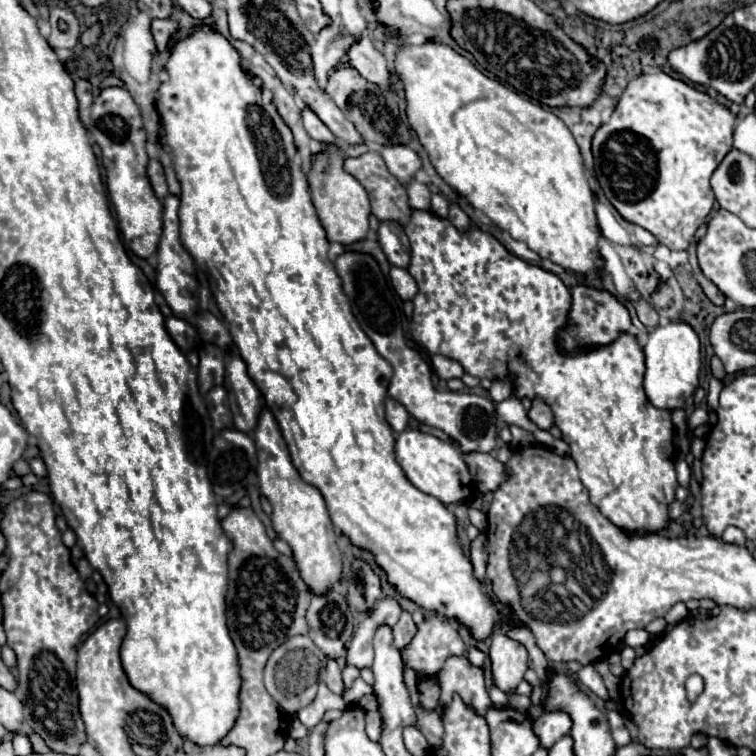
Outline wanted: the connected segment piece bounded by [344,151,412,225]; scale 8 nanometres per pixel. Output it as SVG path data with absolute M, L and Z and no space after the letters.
M364 153L356 159L346 159L344 169L354 175L372 201L372 213L378 219L408 223L412 209L408 207L406 187L386 169L386 163L378 153Z

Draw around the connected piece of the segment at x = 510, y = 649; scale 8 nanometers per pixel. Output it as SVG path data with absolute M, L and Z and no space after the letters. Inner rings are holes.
M494 633L488 655L492 661L494 683L504 693L516 689L524 677L526 663L528 663L526 647L514 639L510 639L504 633Z

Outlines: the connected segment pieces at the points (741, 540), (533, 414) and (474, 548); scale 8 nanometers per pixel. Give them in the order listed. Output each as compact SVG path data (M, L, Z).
M728 527L728 529L724 531L722 539L724 539L726 543L738 543L738 545L744 545L744 543L746 543L744 533L742 533L740 529L736 529L736 527Z
M534 399L532 409L528 411L528 417L530 417L540 429L550 429L550 425L554 423L550 407L548 407L544 401L540 401L540 399Z
M478 535L472 543L470 543L470 559L474 565L474 577L482 583L486 577L486 561L488 561L488 553L486 553L486 537Z

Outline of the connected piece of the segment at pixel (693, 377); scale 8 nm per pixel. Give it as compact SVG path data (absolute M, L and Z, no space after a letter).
M670 321L664 327L658 327L648 335L648 343L644 347L646 355L646 375L644 375L644 391L652 405L660 409L678 409L684 407L686 399L698 387L700 373L700 339L696 331L686 321Z

